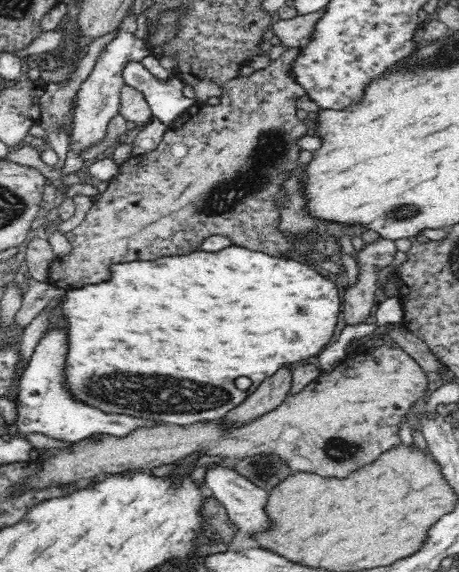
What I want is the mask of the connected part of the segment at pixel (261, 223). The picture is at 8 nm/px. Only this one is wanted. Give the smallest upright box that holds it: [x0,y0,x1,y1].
[48,44,307,291]

